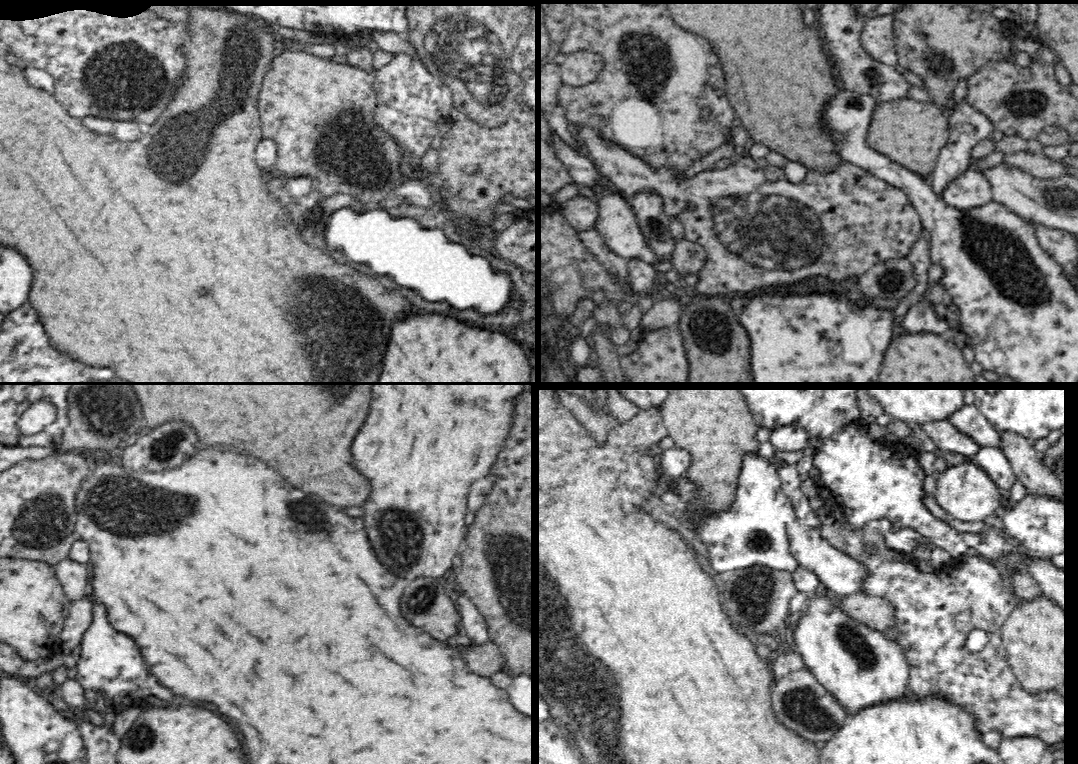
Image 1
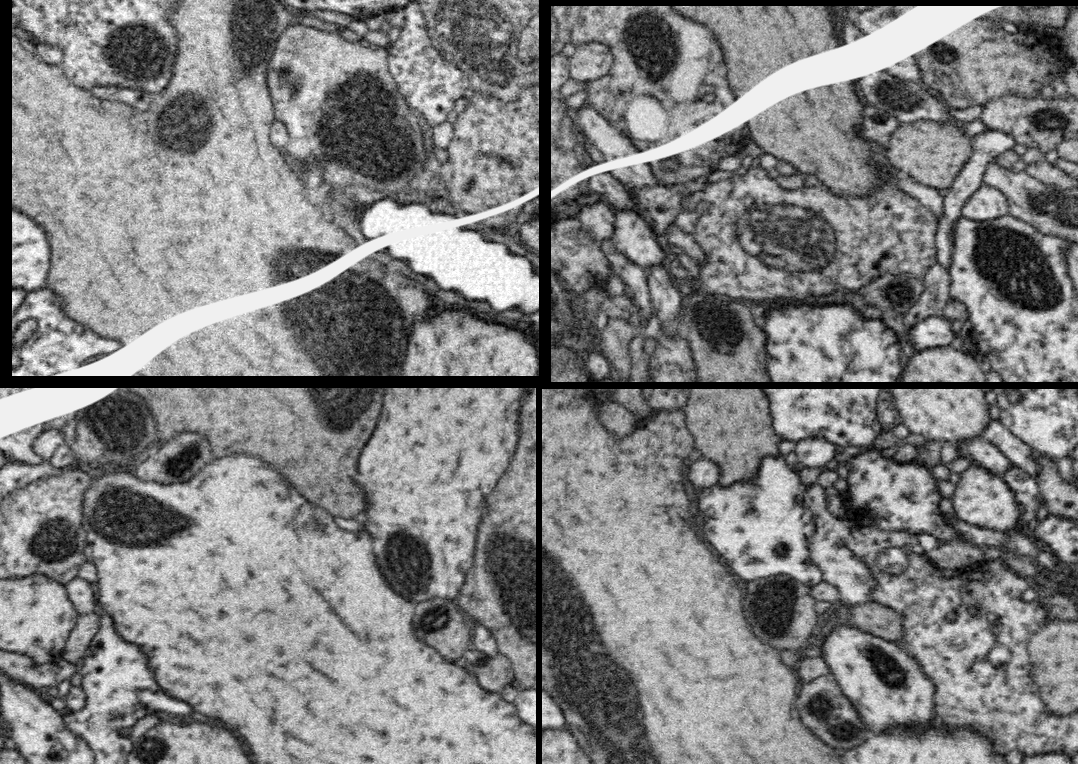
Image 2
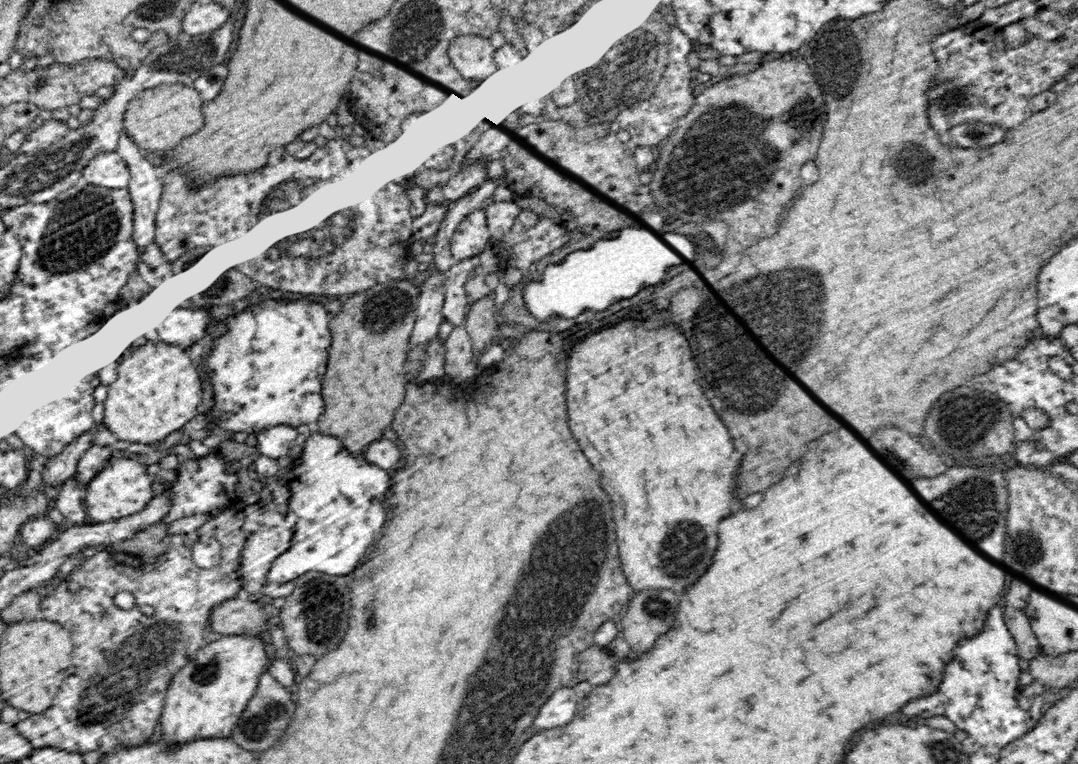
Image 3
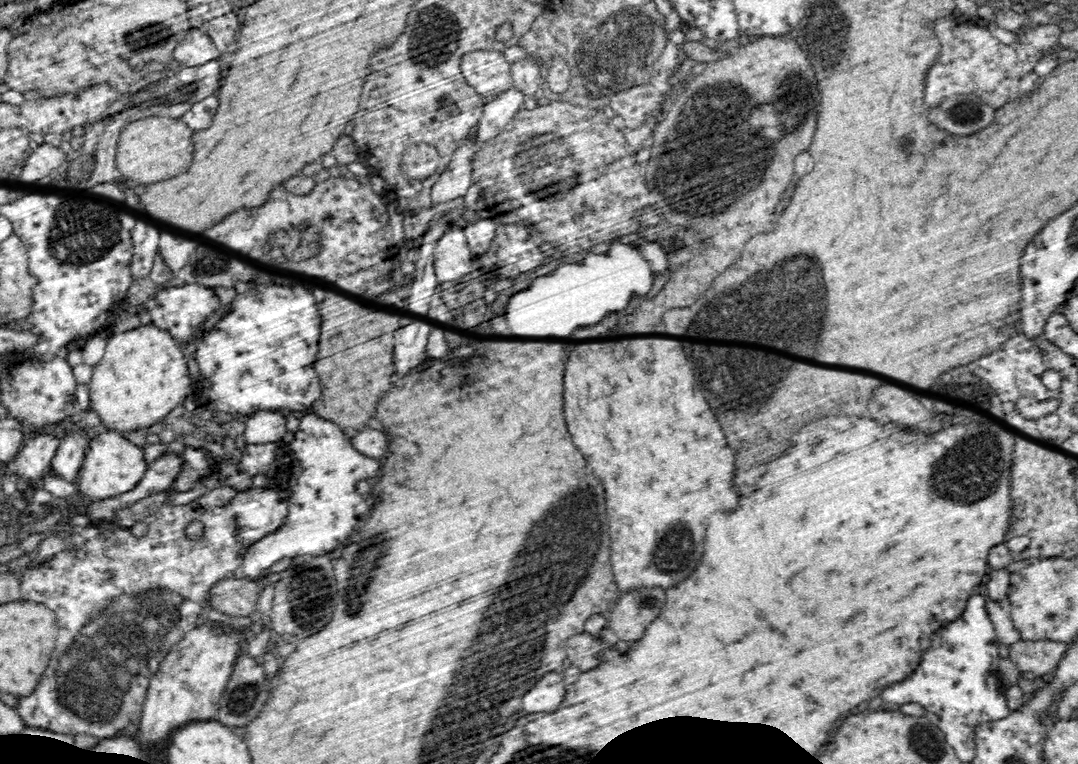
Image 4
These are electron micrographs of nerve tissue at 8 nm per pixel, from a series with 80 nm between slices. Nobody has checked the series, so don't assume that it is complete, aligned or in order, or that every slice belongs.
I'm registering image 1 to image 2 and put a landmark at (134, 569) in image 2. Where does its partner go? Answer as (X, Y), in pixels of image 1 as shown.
(124, 553)

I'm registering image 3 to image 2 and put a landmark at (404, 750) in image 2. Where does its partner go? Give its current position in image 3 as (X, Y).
(690, 737)

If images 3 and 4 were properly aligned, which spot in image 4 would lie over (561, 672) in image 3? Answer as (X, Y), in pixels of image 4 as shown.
(548, 655)

